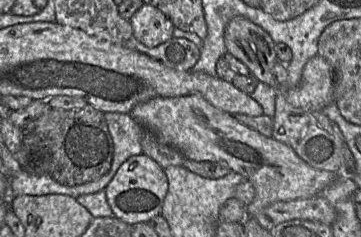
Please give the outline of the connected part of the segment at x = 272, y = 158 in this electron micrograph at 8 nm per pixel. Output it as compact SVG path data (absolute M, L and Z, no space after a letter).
M197 93L152 98L136 105L129 114L162 142L178 149L186 159L225 162L231 171L250 181L256 195L253 202L246 206L247 218L254 217L276 201L317 196L338 175L310 166L289 145L240 123L232 114L214 107Z

